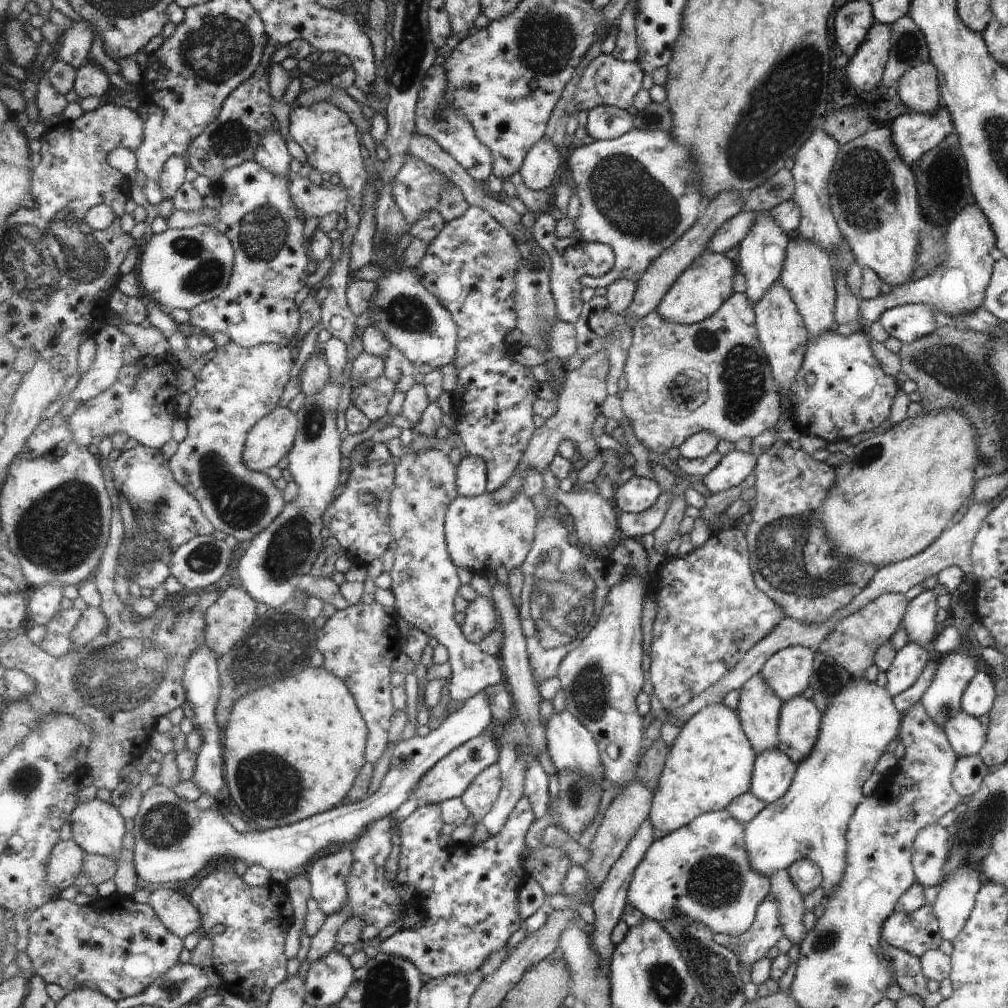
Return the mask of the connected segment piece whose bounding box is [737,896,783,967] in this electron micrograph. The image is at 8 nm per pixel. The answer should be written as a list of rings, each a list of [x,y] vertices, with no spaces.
[[[773,896],[766,897],[757,909],[752,928],[737,939],[741,963],[751,967],[753,962],[765,958],[769,950],[777,946],[777,940],[783,936],[781,925],[778,900]]]

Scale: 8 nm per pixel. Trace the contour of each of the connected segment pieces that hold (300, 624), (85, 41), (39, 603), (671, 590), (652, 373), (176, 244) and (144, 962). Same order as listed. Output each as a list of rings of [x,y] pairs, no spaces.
[[[297,592],[285,607],[268,609],[258,617],[253,628],[235,648],[218,658],[221,690],[217,705],[218,725],[227,729],[235,703],[246,694],[289,678],[312,666],[312,654],[317,648],[317,626],[306,611],[306,604],[298,599]]]
[[[74,22],[71,28],[64,30],[59,40],[59,58],[63,59],[73,68],[80,69],[91,59],[91,46],[93,46],[94,28],[89,22]]]
[[[43,585],[37,588],[29,600],[29,618],[30,623],[33,620],[37,625],[48,626],[48,622],[53,618],[53,615],[61,609],[63,602],[63,592],[61,587],[55,585]]]
[[[737,527],[719,531],[705,546],[662,565],[648,677],[661,706],[672,711],[717,684],[787,616],[755,586],[748,538]]]
[[[735,293],[721,308],[700,323],[692,325],[682,325],[678,322],[664,319],[659,308],[652,310],[646,317],[636,318],[632,328],[632,343],[628,350],[627,364],[625,365],[625,378],[628,388],[622,393],[622,405],[628,420],[632,424],[633,432],[641,444],[649,450],[650,454],[656,452],[666,453],[670,448],[680,446],[694,434],[701,431],[711,431],[716,437],[730,442],[739,442],[743,438],[755,438],[761,432],[773,428],[779,418],[779,396],[777,396],[777,387],[772,375],[772,366],[769,364],[767,352],[764,344],[761,342],[758,334],[756,309],[754,302],[747,293]]]
[[[208,222],[198,223],[188,229],[167,229],[161,234],[153,234],[146,248],[138,256],[136,273],[140,280],[141,298],[154,300],[159,306],[169,313],[171,310],[187,310],[191,312],[199,305],[219,298],[228,288],[232,280],[236,250],[221,231],[209,226]]]
[[[117,892],[111,898],[99,899],[93,905],[83,906],[55,896],[33,911],[23,927],[29,933],[31,945],[26,952],[31,958],[35,974],[68,992],[85,987],[101,990],[115,1002],[141,994],[152,985],[153,978],[162,977],[179,963],[179,956],[185,948],[183,939],[164,925],[149,902],[137,903],[131,897]]]

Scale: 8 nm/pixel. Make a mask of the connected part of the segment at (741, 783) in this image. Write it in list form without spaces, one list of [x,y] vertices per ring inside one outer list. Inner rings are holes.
[[[721,703],[709,708],[705,707],[698,712],[689,722],[683,724],[680,733],[670,747],[660,785],[654,792],[652,802],[650,819],[655,828],[665,834],[674,833],[684,826],[689,826],[702,814],[726,809],[735,798],[752,790],[757,755],[745,734],[737,711]]]

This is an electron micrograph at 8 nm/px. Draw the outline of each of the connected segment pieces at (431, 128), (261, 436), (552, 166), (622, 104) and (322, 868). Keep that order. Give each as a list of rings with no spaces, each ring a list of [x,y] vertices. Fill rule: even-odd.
[[[442,65],[431,67],[423,77],[416,108],[414,136],[429,137],[437,142],[449,154],[453,155],[461,166],[474,178],[475,182],[484,184],[494,174],[492,152],[476,137],[473,127],[461,117],[457,110],[443,106],[446,91],[446,72]],[[436,110],[440,110],[440,119],[436,119]]]
[[[277,407],[262,418],[248,434],[244,461],[250,469],[266,473],[292,452],[299,430],[298,414],[288,407]]]
[[[548,137],[541,138],[533,145],[520,170],[528,187],[542,191],[555,184],[555,178],[559,176],[559,168],[563,164],[558,148]]]
[[[601,53],[585,69],[577,92],[568,106],[568,114],[581,108],[591,110],[599,105],[613,105],[622,109],[633,110],[635,95],[643,88],[644,70],[636,62],[623,62],[610,54]]]
[[[344,846],[340,851],[312,860],[306,875],[312,884],[312,897],[327,916],[349,903],[348,878],[353,868],[353,851]]]

